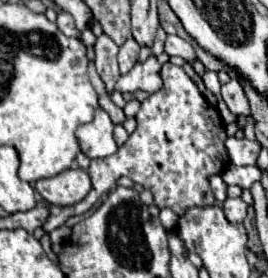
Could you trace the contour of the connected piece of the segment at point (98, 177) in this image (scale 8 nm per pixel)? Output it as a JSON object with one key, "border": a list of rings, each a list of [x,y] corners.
{"border":[[[166,62],[162,66],[162,80],[164,86],[140,104],[140,110],[136,114],[138,126],[128,136],[124,146],[120,146],[114,156],[90,162],[88,174],[92,178],[92,190],[88,196],[70,208],[54,210],[42,226],[44,232],[52,232],[54,228],[62,226],[68,216],[84,214],[90,210],[120,176],[128,176],[136,184],[152,190],[154,204],[158,208],[168,206],[178,216],[182,216],[190,206],[212,206],[216,202],[206,178],[210,174],[222,172],[222,168],[228,164],[224,148],[226,130],[222,116],[218,108],[210,106],[208,100],[200,94],[184,68]]]}

